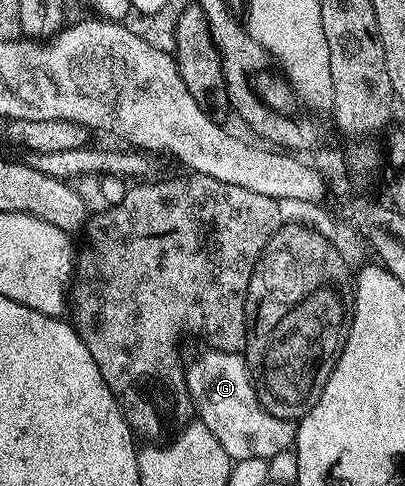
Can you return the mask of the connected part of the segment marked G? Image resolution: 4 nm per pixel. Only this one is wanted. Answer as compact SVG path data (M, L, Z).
M208 350L205 353L201 360L193 362L192 369L188 372L188 380L186 379L186 391L192 395L193 407L196 414L199 414L197 416L199 421L214 434L228 456L234 462L245 461L246 458L274 460L274 457L282 452L287 449L289 451L295 445L297 427L293 421L280 419L266 411L260 403L259 393L256 385L252 383L252 375L248 372L243 355L215 350Z

